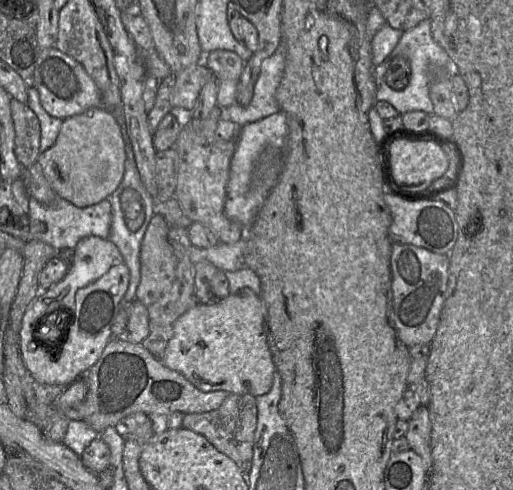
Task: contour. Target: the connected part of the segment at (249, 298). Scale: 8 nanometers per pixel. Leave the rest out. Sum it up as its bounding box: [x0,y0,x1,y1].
[158,287,276,397]

